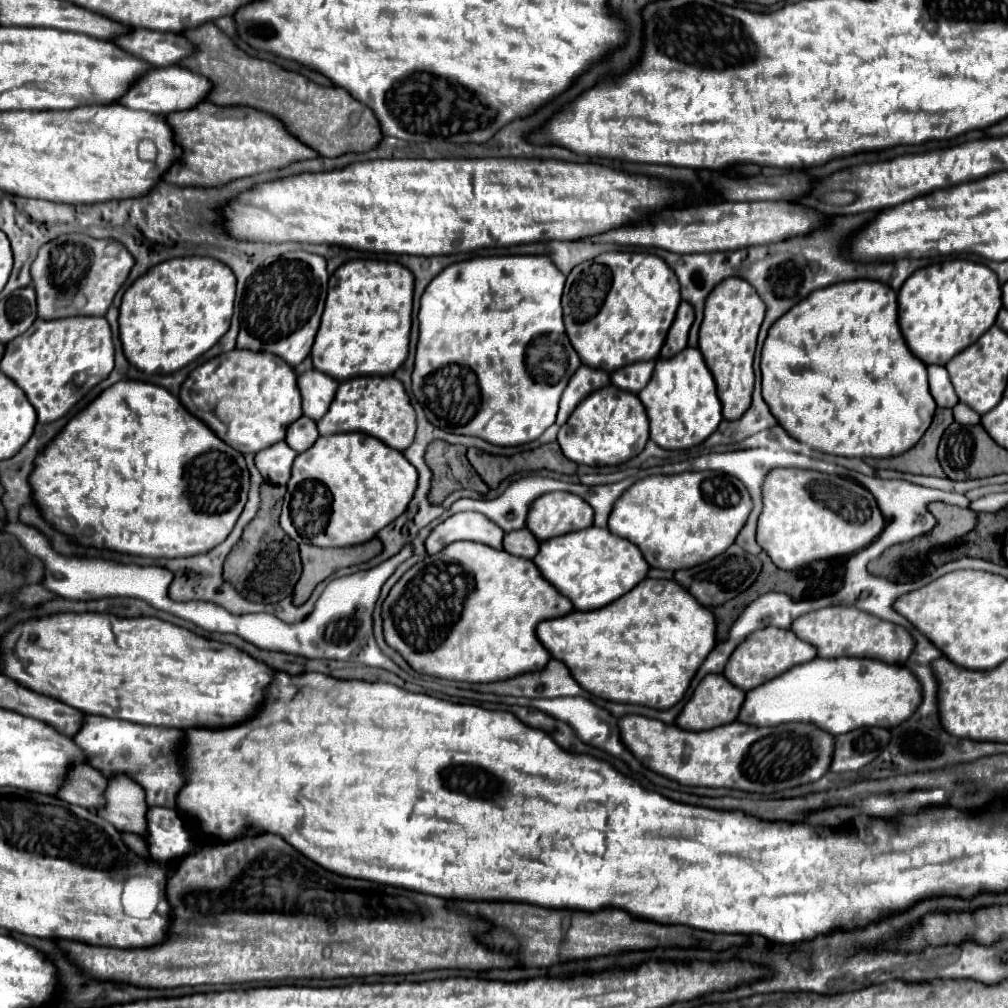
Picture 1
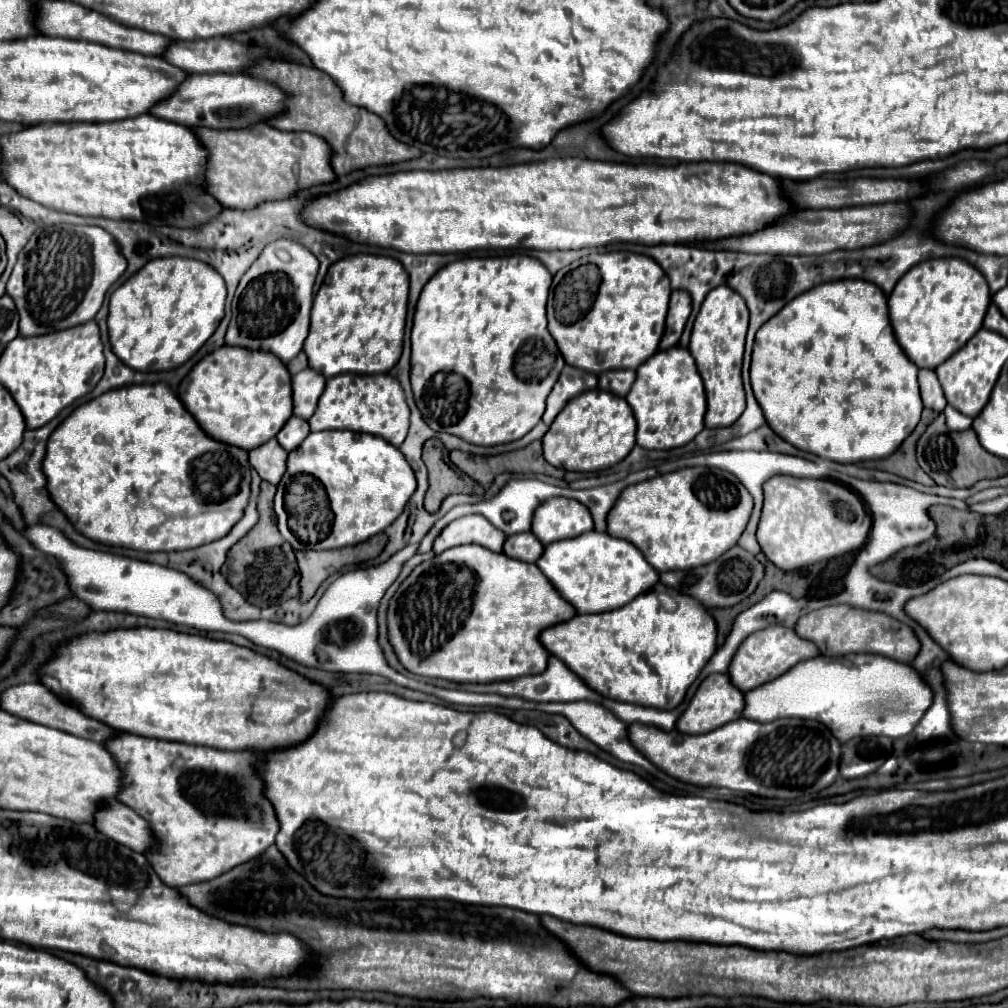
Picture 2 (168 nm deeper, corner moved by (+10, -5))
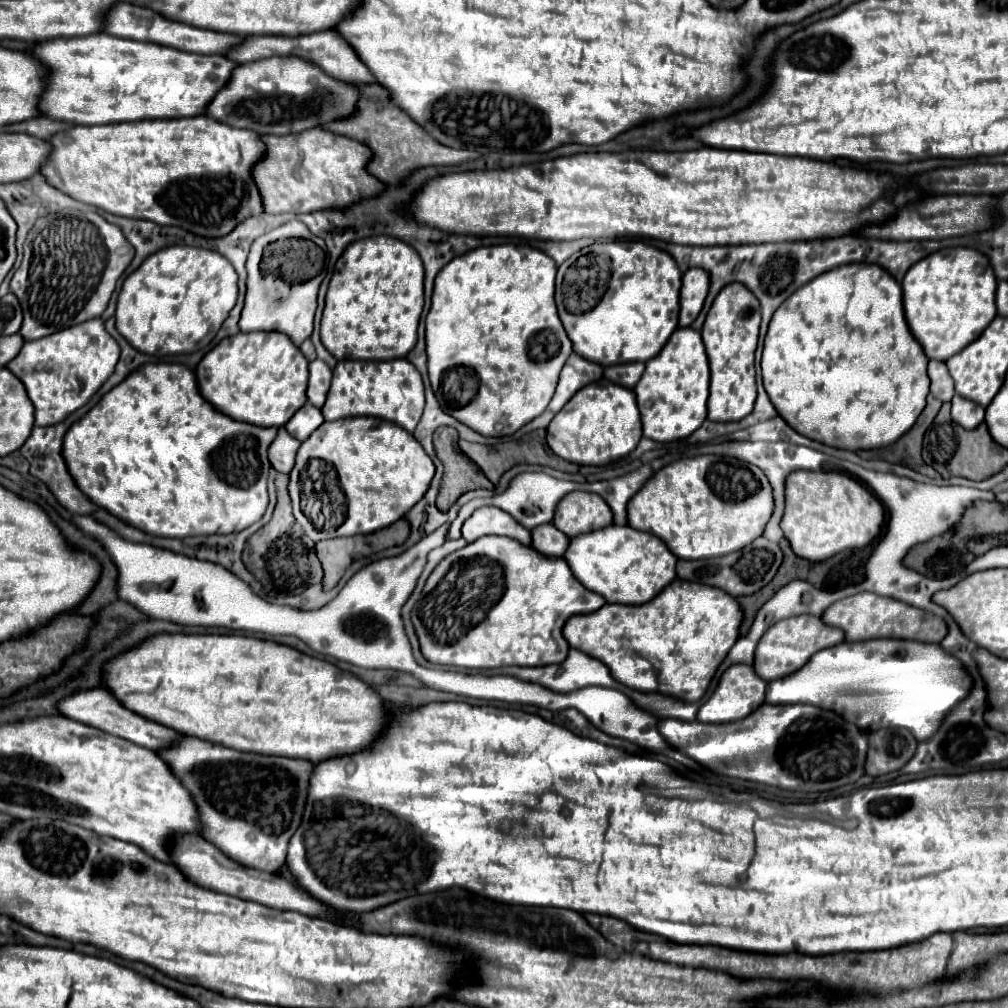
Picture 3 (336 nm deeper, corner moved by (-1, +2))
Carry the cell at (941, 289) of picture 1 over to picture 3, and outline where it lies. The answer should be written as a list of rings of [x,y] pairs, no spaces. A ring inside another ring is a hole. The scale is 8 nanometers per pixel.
[[[949,247],[917,261],[903,277],[903,307],[911,333],[929,359],[947,361],[973,343],[997,315],[997,279],[983,253],[969,247]]]

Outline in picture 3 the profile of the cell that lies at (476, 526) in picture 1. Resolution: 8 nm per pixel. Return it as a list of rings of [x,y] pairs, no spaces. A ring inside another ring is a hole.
[[[481,507],[477,509],[463,525],[463,537],[471,543],[485,535],[503,535],[517,539],[523,545],[531,545],[531,531],[519,525],[509,513],[497,507]]]

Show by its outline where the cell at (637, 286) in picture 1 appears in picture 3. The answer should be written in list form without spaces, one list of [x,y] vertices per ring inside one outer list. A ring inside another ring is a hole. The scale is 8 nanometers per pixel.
[[[613,241],[603,245],[605,255],[609,255],[611,265],[589,265],[589,253],[583,257],[583,265],[561,265],[557,271],[555,301],[563,327],[573,341],[573,351],[581,357],[595,361],[603,367],[615,363],[649,361],[655,357],[671,333],[679,325],[679,289],[681,271],[671,261],[671,255],[641,241]]]

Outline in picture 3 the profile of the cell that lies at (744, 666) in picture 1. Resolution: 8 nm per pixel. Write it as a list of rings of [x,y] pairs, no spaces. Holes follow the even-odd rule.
[[[815,615],[789,617],[787,621],[779,621],[779,625],[773,625],[763,635],[763,641],[759,641],[757,651],[755,651],[755,665],[753,667],[761,679],[773,681],[773,679],[795,673],[797,669],[801,669],[811,659],[811,655],[815,655],[821,649],[833,647],[841,641],[845,641],[845,633],[837,627],[825,625],[821,621],[821,617],[815,617]]]

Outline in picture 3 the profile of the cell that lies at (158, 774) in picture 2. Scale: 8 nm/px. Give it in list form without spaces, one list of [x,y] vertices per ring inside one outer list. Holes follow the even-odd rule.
[[[187,737],[179,749],[159,755],[167,757],[167,761],[183,773],[187,789],[195,793],[199,813],[203,813],[203,821],[207,821],[207,833],[203,833],[205,839],[219,845],[227,857],[241,865],[269,873],[281,869],[287,857],[289,839],[301,825],[313,763],[303,759],[243,753],[197,737]]]

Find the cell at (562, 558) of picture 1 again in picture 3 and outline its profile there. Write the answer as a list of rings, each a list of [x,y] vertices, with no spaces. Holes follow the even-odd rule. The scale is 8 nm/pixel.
[[[609,525],[605,529],[573,537],[565,559],[571,565],[573,575],[587,589],[605,597],[607,603],[647,603],[677,577],[677,557],[667,549],[667,545],[659,537],[637,531],[629,525]]]

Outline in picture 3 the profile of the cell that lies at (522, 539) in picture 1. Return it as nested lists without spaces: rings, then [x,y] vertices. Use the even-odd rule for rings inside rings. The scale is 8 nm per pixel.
[[[539,525],[539,529],[533,529],[531,535],[533,535],[533,547],[549,557],[561,557],[571,541],[555,525]]]

